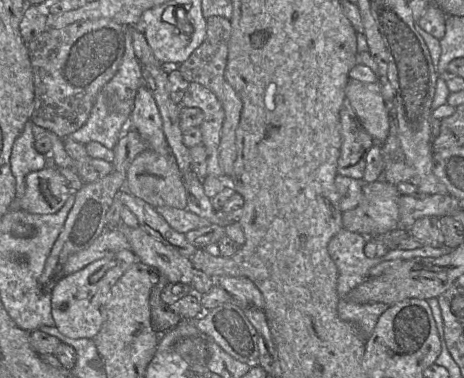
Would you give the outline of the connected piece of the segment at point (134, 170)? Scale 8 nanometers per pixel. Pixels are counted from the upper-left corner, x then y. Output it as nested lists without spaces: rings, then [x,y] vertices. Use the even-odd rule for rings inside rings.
[[[145,149],[138,154],[128,167],[125,190],[154,208],[187,209],[187,195],[182,173],[171,153],[162,155],[151,149]]]

